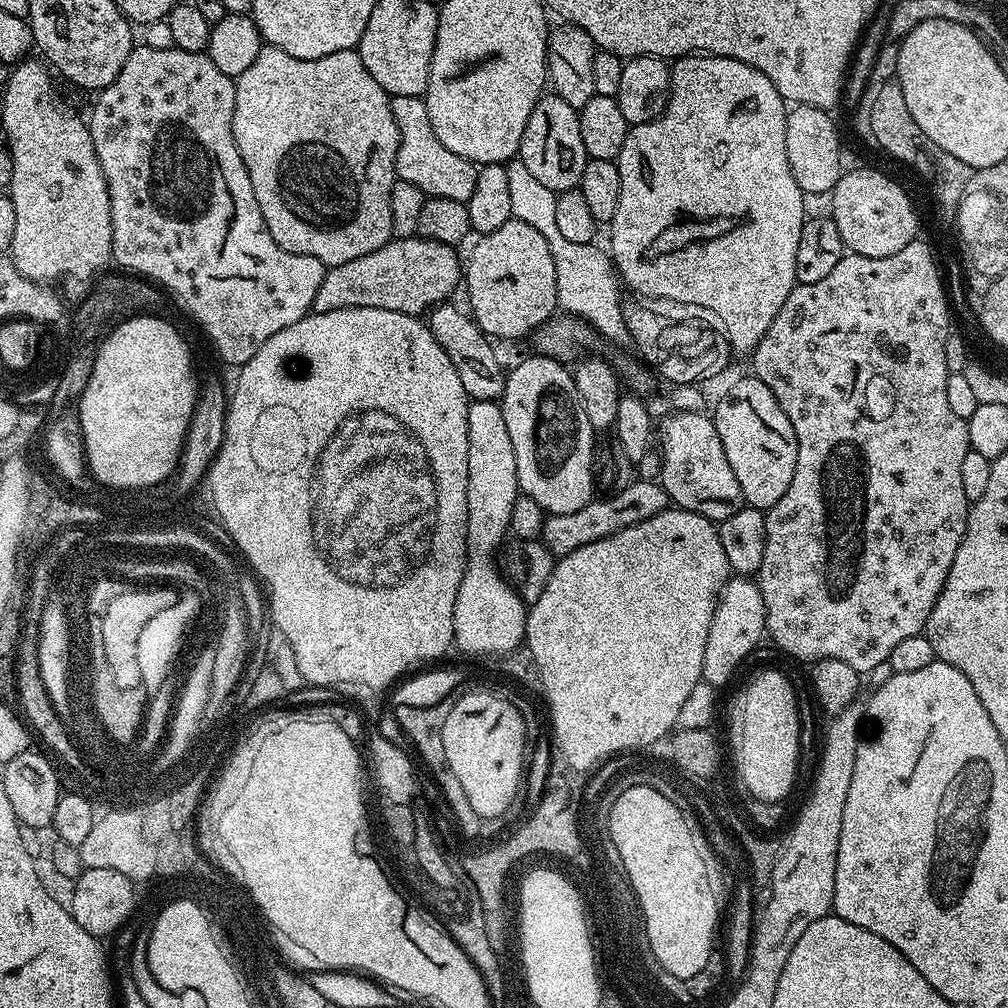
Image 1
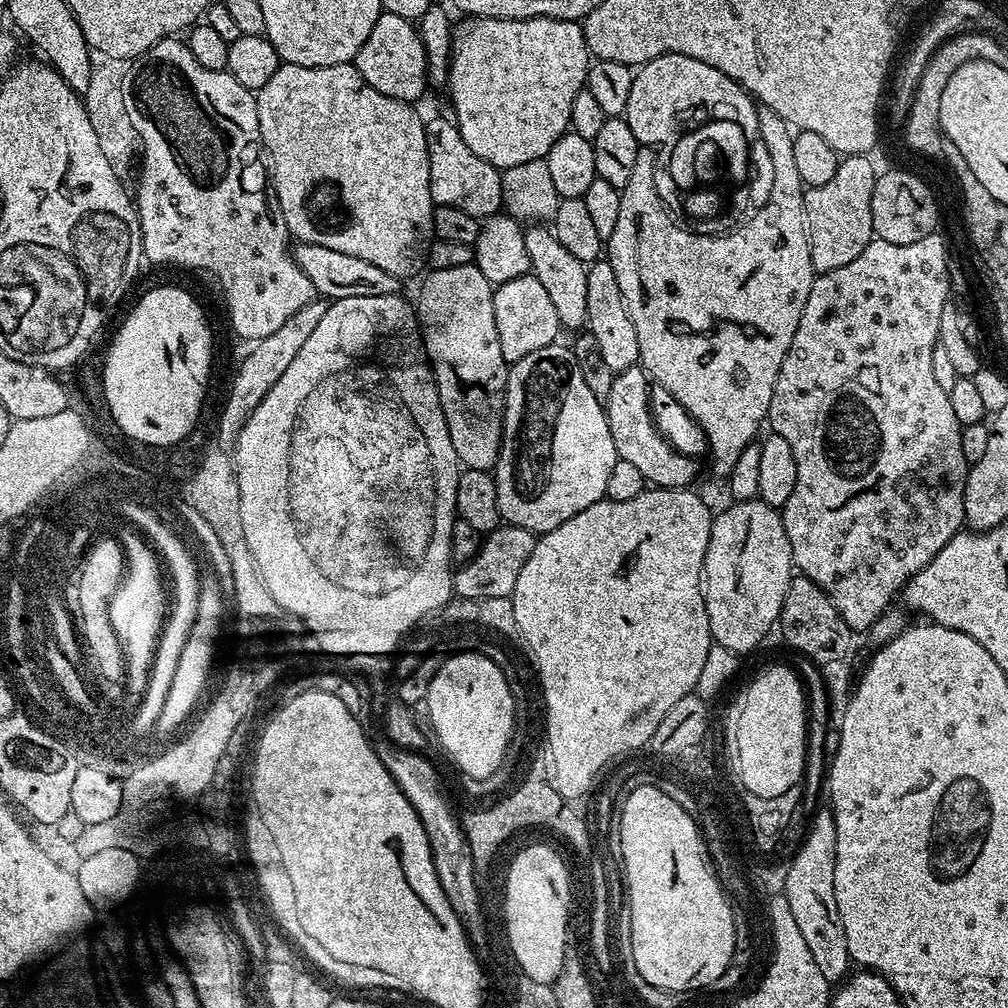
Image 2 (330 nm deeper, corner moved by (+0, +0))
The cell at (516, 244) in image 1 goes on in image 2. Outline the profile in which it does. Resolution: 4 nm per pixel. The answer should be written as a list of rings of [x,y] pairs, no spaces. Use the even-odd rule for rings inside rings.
[[[534,275],[522,278],[510,278],[510,282],[495,285],[494,322],[498,326],[498,342],[502,346],[502,358],[515,362],[526,358],[526,354],[534,354],[534,350],[542,350],[542,346],[557,343],[562,329],[558,322],[558,314],[550,303],[550,294],[542,287],[542,282]]]

